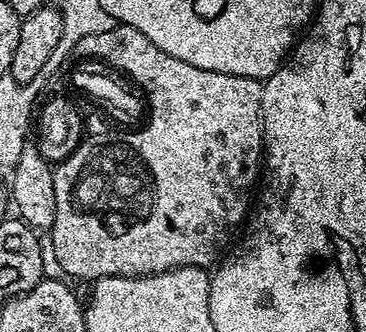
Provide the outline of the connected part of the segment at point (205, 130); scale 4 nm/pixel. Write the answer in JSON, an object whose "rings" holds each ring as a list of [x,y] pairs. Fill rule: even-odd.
{"rings":[[[124,23],[118,24],[113,29],[105,29],[105,33],[93,33],[89,37],[81,37],[81,41],[77,41],[75,48],[79,51],[79,55],[107,55],[111,63],[119,63],[119,67],[127,67],[127,71],[131,71],[131,75],[135,75],[135,79],[139,79],[139,83],[143,83],[147,91],[151,91],[151,103],[155,103],[155,119],[151,119],[151,127],[147,127],[143,135],[135,135],[135,139],[131,139],[131,151],[135,151],[135,159],[117,157],[113,153],[100,153],[94,141],[83,141],[67,159],[54,168],[56,219],[51,225],[49,234],[53,241],[53,253],[57,253],[57,261],[61,261],[64,276],[72,275],[75,279],[94,281],[105,277],[156,275],[162,271],[172,271],[175,267],[210,268],[210,263],[215,258],[218,260],[228,250],[232,242],[231,234],[238,229],[239,222],[241,227],[244,220],[248,218],[249,208],[253,203],[253,192],[261,175],[261,160],[265,155],[263,110],[261,109],[263,83],[249,77],[197,69],[197,65],[189,65],[189,61],[181,61],[163,47],[153,45],[153,41],[149,41],[149,37],[141,33],[141,29],[133,29]]]}

